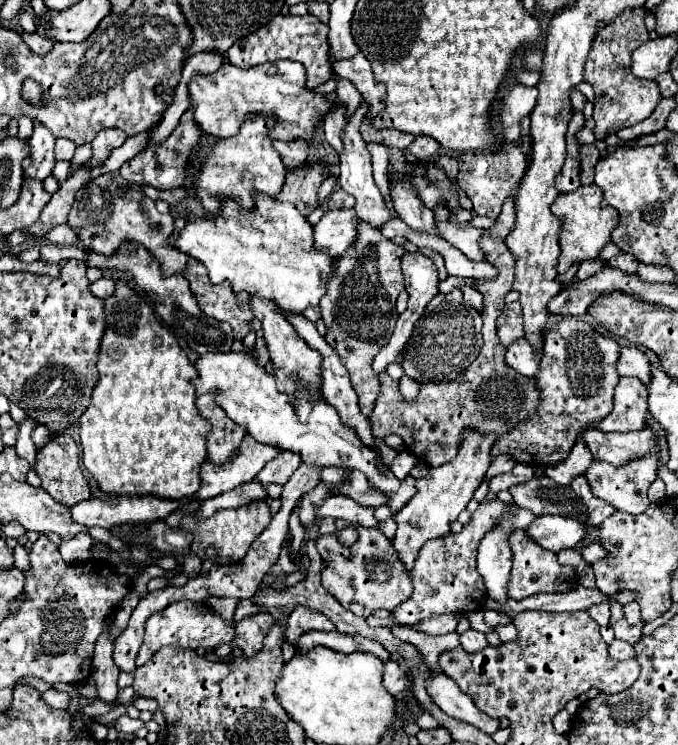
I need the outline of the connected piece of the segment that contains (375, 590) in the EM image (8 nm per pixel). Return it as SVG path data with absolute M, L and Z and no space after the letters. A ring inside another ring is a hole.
M355 526L359 540L353 546L343 546L337 534L325 534L317 540L317 550L327 562L327 568L321 574L325 590L341 602L343 608L351 610L355 616L367 618L377 609L393 612L395 606L405 602L411 596L411 576L393 550L391 540L379 528ZM391 606L391 608L389 608Z

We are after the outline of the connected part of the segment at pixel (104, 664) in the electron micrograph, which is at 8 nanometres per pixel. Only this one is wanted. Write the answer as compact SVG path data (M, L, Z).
M103 632L95 642L91 676L97 682L99 700L107 702L109 706L115 706L115 700L117 700L117 694L119 694L119 686L117 686L119 668L113 662L113 644L107 638L107 632Z

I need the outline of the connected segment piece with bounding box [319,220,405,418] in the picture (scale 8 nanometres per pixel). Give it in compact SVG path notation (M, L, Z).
M359 220L355 242L337 258L333 258L333 274L327 280L327 294L321 298L321 314L327 326L325 340L343 358L345 368L351 374L353 388L359 396L359 408L365 418L371 416L375 400L379 396L379 378L373 372L373 358L389 342L397 310L395 300L403 290L403 272L399 268L399 258L405 254L403 246L393 244L383 238L379 230Z

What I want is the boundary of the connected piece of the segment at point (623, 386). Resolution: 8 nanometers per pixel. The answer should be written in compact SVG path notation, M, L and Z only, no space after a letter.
M619 378L613 394L613 412L595 428L603 432L631 432L645 428L647 386L639 378Z

